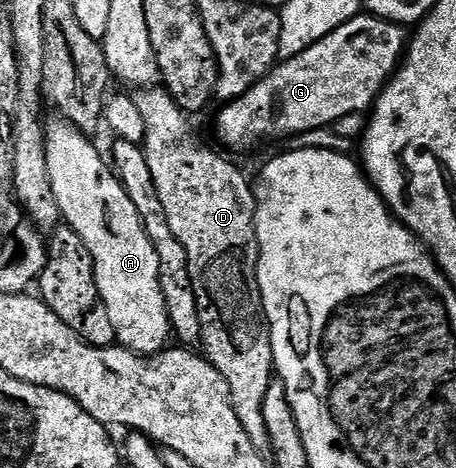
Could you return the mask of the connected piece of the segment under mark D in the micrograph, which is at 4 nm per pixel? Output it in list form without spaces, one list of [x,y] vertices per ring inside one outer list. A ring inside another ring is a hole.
[[[150,86],[138,89],[133,95],[137,108],[140,109],[141,116],[145,119],[146,136],[143,141],[144,154],[149,163],[149,170],[153,174],[154,186],[157,188],[158,199],[161,202],[162,211],[166,214],[166,219],[169,220],[169,228],[172,229],[174,236],[178,242],[185,248],[187,260],[187,277],[188,282],[194,290],[194,298],[197,300],[198,320],[200,329],[200,343],[203,342],[202,351],[207,361],[212,362],[217,370],[235,370],[237,378],[247,378],[245,382],[249,386],[270,386],[273,376],[274,362],[272,360],[271,341],[270,339],[263,339],[261,344],[261,328],[263,329],[263,310],[262,310],[262,296],[261,286],[263,282],[259,282],[260,272],[256,271],[255,267],[255,248],[256,242],[256,200],[255,191],[252,181],[229,160],[224,160],[223,157],[217,153],[201,147],[200,140],[191,133],[191,124],[188,120],[190,118],[188,113],[184,111],[175,101],[168,91],[161,86]]]

